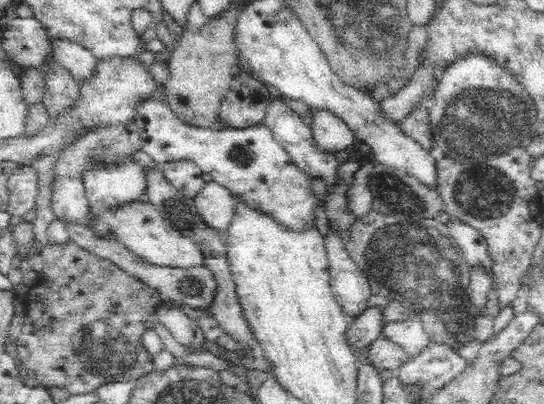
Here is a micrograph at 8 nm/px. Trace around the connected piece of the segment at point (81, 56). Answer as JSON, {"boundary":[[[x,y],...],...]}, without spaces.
{"boundary":[[[51,39],[51,44],[53,59],[67,68],[78,84],[92,78],[97,59],[87,48],[69,39]]]}

